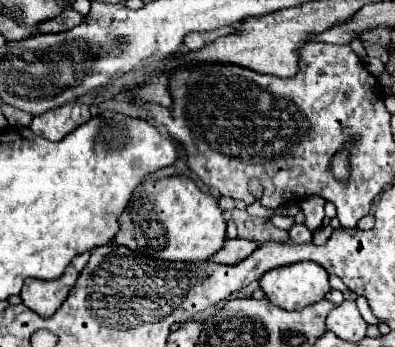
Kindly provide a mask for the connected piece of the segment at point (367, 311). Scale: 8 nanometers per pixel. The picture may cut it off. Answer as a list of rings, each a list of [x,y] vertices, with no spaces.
[[[357,296],[356,298],[357,307],[361,316],[364,318],[366,323],[368,324],[378,324],[378,319],[373,315],[368,301],[363,296]]]

